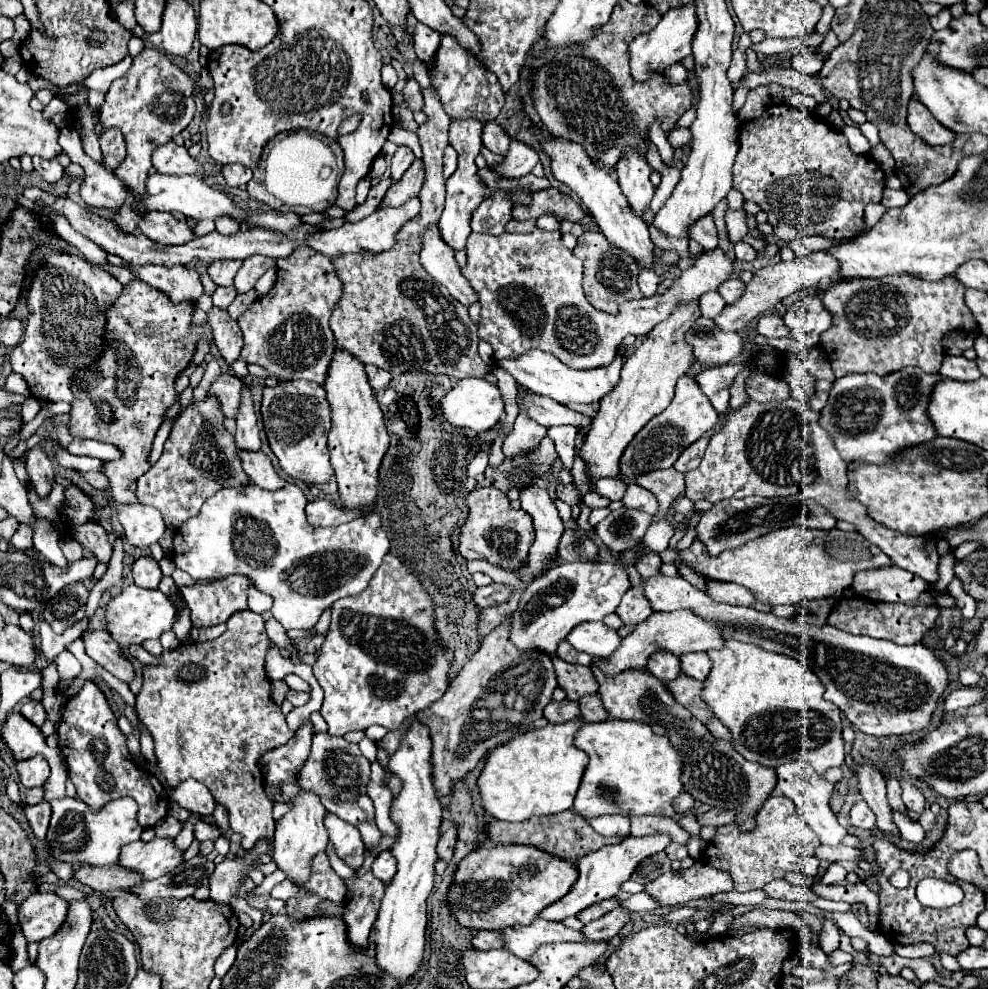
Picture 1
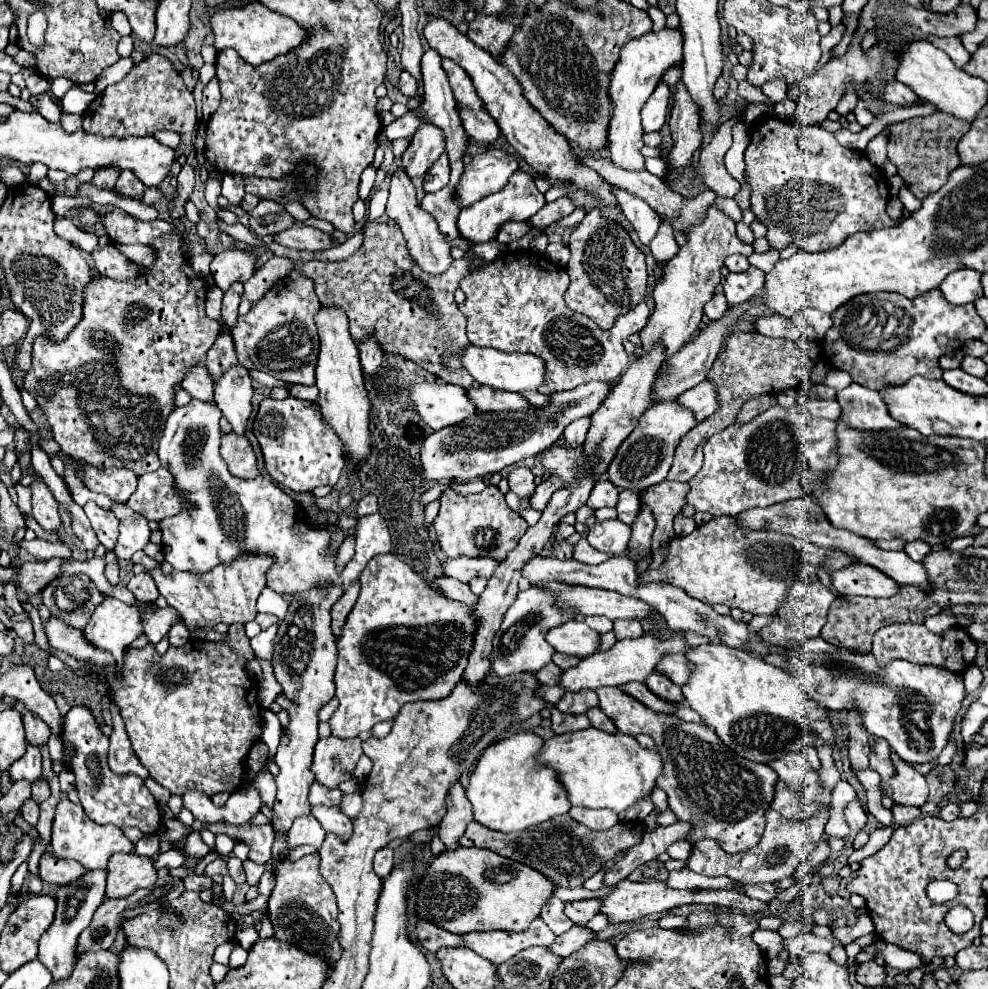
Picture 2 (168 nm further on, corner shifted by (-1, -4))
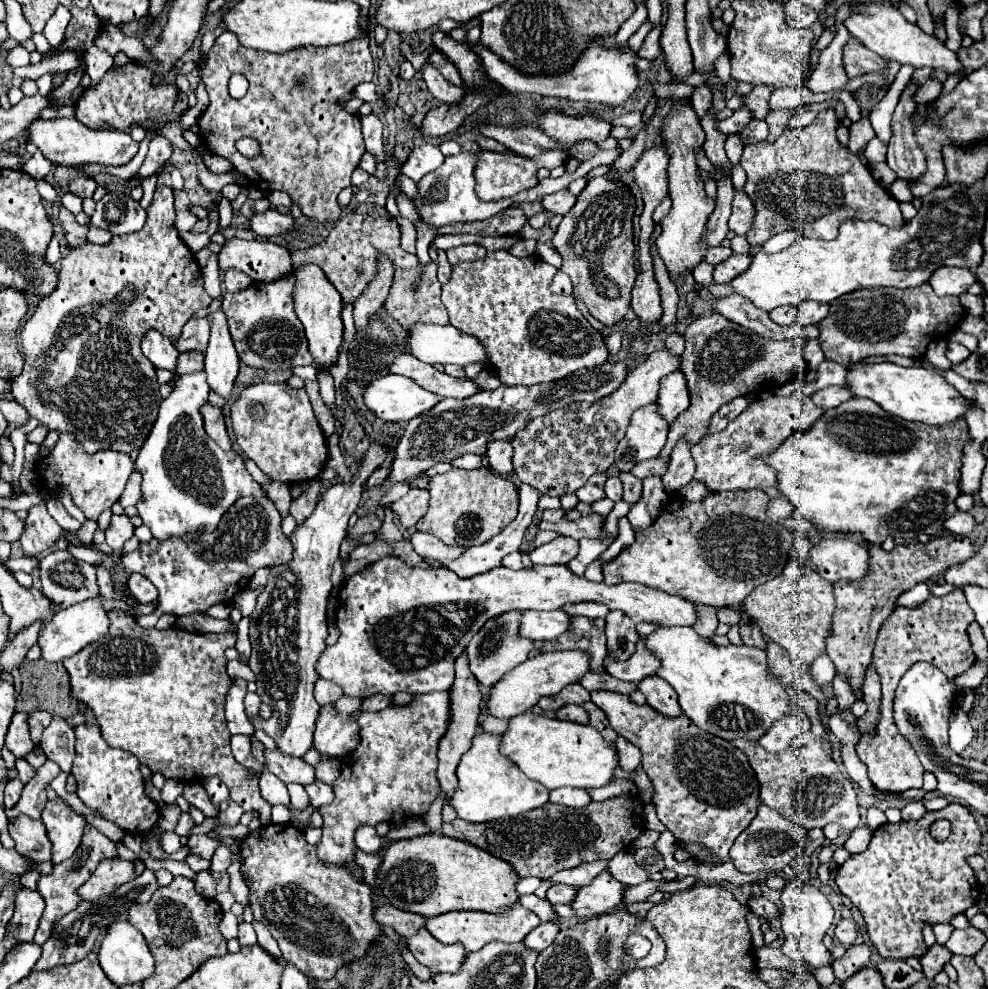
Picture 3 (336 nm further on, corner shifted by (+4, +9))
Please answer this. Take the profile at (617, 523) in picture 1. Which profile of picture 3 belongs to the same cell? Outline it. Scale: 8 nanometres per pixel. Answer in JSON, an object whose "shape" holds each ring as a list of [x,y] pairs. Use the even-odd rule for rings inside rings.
{"shape":[[[590,514],[586,518],[580,518],[580,520],[566,520],[562,518],[560,522],[546,522],[542,520],[540,522],[540,528],[542,530],[552,530],[552,532],[558,532],[560,536],[568,536],[568,538],[574,538],[574,540],[580,540],[580,538],[598,538],[600,536],[600,526],[606,518],[600,516],[600,514]]]}

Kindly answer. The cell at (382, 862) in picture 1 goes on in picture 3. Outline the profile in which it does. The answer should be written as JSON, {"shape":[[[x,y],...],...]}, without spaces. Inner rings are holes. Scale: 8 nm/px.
{"shape":[[[362,824],[356,828],[356,834],[354,834],[354,842],[360,850],[372,854],[372,852],[378,852],[382,848],[382,840],[380,836],[376,834],[376,830],[368,824]]]}

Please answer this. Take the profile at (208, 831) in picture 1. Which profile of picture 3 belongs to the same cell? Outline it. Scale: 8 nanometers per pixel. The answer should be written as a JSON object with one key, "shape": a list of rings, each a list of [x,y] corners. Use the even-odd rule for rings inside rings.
{"shape":[[[164,832],[164,834],[162,834],[160,844],[162,844],[162,850],[164,850],[164,852],[168,852],[168,854],[178,852],[178,850],[182,848],[182,840],[180,840],[174,832]]]}

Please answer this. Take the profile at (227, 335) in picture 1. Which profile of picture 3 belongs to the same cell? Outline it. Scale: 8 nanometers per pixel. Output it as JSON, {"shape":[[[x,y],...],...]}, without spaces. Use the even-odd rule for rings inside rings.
{"shape":[[[180,354],[178,362],[176,362],[176,370],[170,378],[170,382],[176,382],[176,378],[188,374],[188,372],[196,372],[204,368],[204,354]]]}

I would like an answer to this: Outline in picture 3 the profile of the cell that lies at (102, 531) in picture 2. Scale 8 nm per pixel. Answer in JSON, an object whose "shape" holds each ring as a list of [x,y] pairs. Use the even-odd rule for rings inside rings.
{"shape":[[[62,432],[54,448],[48,452],[48,456],[40,462],[40,488],[42,490],[56,490],[58,486],[64,486],[72,502],[86,514],[86,518],[98,520],[100,512],[110,508],[118,502],[128,478],[132,474],[132,462],[128,460],[128,454],[114,452],[114,450],[102,450],[96,454],[86,454],[82,444],[72,432]]]}

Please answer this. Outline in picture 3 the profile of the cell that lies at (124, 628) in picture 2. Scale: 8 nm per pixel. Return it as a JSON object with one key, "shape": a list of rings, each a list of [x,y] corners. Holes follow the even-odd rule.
{"shape":[[[88,598],[80,604],[70,606],[68,610],[60,610],[58,614],[52,616],[48,624],[42,626],[40,636],[38,636],[38,646],[42,650],[42,660],[44,662],[60,662],[64,658],[74,656],[80,652],[88,642],[100,640],[102,636],[108,634],[108,616],[106,610],[100,606],[98,598]]]}

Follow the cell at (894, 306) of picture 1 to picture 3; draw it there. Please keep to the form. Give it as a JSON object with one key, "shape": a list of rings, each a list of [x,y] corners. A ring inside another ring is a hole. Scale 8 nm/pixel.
{"shape":[[[920,284],[908,290],[858,290],[856,294],[844,294],[844,298],[836,298],[830,302],[830,316],[818,324],[820,328],[820,344],[822,352],[828,360],[834,360],[842,366],[852,366],[868,356],[908,356],[920,358],[926,352],[926,346],[934,340],[938,330],[956,330],[956,324],[964,316],[964,308],[954,296],[936,296],[932,286]]]}

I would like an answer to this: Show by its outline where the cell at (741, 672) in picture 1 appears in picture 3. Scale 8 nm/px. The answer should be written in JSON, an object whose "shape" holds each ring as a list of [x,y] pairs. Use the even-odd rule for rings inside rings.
{"shape":[[[662,626],[654,630],[650,636],[646,636],[644,646],[660,660],[660,668],[656,670],[656,676],[664,678],[678,694],[678,704],[682,708],[682,714],[690,718],[692,724],[696,724],[700,730],[720,736],[724,740],[732,738],[750,738],[760,740],[764,736],[764,730],[784,714],[790,712],[792,702],[786,694],[786,690],[768,678],[766,670],[766,658],[764,650],[750,648],[750,646],[716,646],[710,640],[704,640],[696,634],[694,628],[688,626]]]}

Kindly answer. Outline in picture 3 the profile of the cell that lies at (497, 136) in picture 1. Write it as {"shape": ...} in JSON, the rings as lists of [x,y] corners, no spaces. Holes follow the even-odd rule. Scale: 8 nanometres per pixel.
{"shape":[[[426,62],[426,64],[422,66],[422,78],[424,78],[426,86],[428,86],[428,92],[430,92],[438,102],[444,102],[444,104],[448,104],[448,102],[458,102],[458,100],[460,100],[460,94],[464,92],[464,88],[452,86],[450,82],[446,82],[444,76],[442,76],[430,62]]]}

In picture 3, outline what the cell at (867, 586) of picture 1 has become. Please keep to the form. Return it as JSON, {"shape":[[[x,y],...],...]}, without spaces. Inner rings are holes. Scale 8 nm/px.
{"shape":[[[820,538],[804,564],[828,582],[862,578],[868,568],[868,550],[850,538]]]}

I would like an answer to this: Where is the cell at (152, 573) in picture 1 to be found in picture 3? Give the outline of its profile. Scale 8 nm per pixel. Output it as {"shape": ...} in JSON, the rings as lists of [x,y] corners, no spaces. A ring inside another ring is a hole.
{"shape":[[[132,574],[128,578],[126,586],[132,592],[132,596],[136,598],[136,602],[140,602],[140,604],[152,604],[158,600],[158,590],[152,586],[152,582],[148,582],[148,578],[144,578],[140,574]]]}

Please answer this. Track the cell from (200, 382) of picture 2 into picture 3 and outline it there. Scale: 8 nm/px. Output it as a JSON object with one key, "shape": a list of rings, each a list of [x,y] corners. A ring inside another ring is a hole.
{"shape":[[[148,330],[148,334],[144,334],[142,338],[142,352],[144,356],[156,366],[156,368],[166,368],[166,370],[174,370],[176,366],[176,358],[178,352],[172,346],[172,340],[164,338],[160,332],[156,330]]]}

